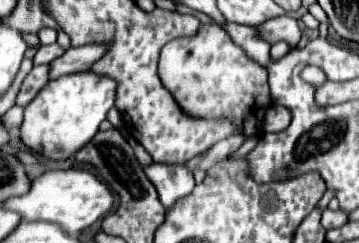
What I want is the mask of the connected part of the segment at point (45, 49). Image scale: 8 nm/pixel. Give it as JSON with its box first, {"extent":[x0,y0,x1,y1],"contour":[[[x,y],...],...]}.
{"extent":[34,43,64,65],"contour":[[[54,43],[54,45],[42,45],[40,49],[38,49],[38,53],[36,53],[36,57],[34,57],[34,65],[42,65],[42,63],[52,63],[54,59],[58,59],[60,55],[64,55],[64,49],[58,45],[58,43]]]}

